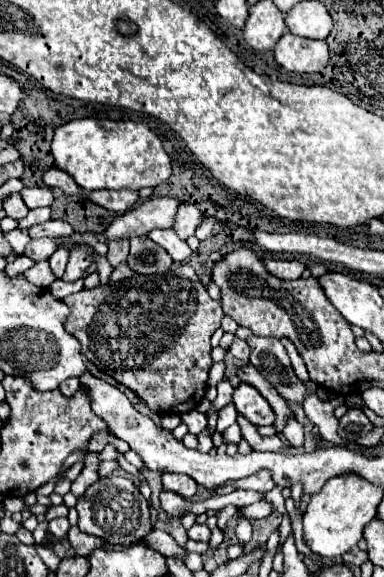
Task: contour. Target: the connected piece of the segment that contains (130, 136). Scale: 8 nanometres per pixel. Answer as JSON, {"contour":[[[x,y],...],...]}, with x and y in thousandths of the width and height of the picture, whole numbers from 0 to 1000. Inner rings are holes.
{"contour":[[[188,206],[188,210],[177,210],[177,213],[167,213],[167,217],[156,217],[156,220],[146,220],[141,224],[141,241],[135,241],[135,255],[130,255],[130,265],[141,269],[141,286],[156,293],[156,296],[167,296],[167,300],[177,300],[214,328],[229,328],[229,331],[240,331],[240,328],[339,328],[339,331],[365,331],[370,324],[411,324],[417,317],[427,317],[427,314],[438,314],[438,307],[448,303],[448,289],[443,289],[443,272],[438,272],[438,265],[427,262],[427,255],[422,255],[422,244],[391,227],[391,220],[380,217],[380,213],[354,213],[354,210],[292,210],[292,206]]]}

